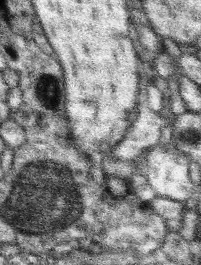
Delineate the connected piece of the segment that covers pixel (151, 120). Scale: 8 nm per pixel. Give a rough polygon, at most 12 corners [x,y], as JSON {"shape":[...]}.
{"shape":[[137,104],[127,135],[107,155],[122,160],[162,145],[169,123],[151,108]]}

